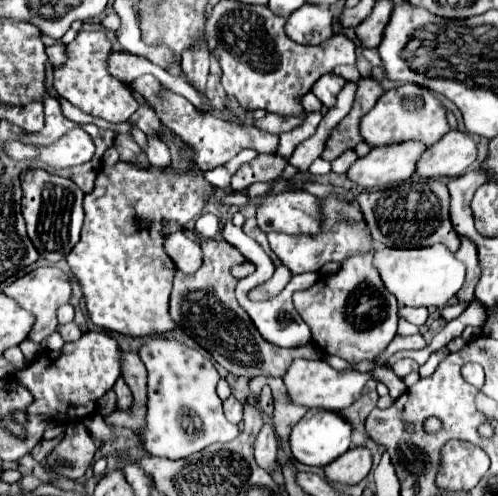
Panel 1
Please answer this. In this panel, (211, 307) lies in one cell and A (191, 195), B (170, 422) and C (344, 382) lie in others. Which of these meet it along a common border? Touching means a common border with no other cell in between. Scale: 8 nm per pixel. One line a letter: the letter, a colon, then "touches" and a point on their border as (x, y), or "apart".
A: touches (168, 301)
B: touches (211, 359)
C: touches (300, 357)

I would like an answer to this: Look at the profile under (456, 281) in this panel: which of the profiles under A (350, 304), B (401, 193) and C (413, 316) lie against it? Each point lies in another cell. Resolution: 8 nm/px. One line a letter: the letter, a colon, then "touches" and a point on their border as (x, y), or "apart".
A: touches (381, 278)
B: touches (420, 247)
C: touches (413, 306)

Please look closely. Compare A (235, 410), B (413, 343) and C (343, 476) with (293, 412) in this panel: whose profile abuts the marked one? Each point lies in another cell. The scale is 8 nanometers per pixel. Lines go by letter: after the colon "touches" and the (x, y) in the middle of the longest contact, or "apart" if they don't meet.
A: apart
B: apart
C: apart

